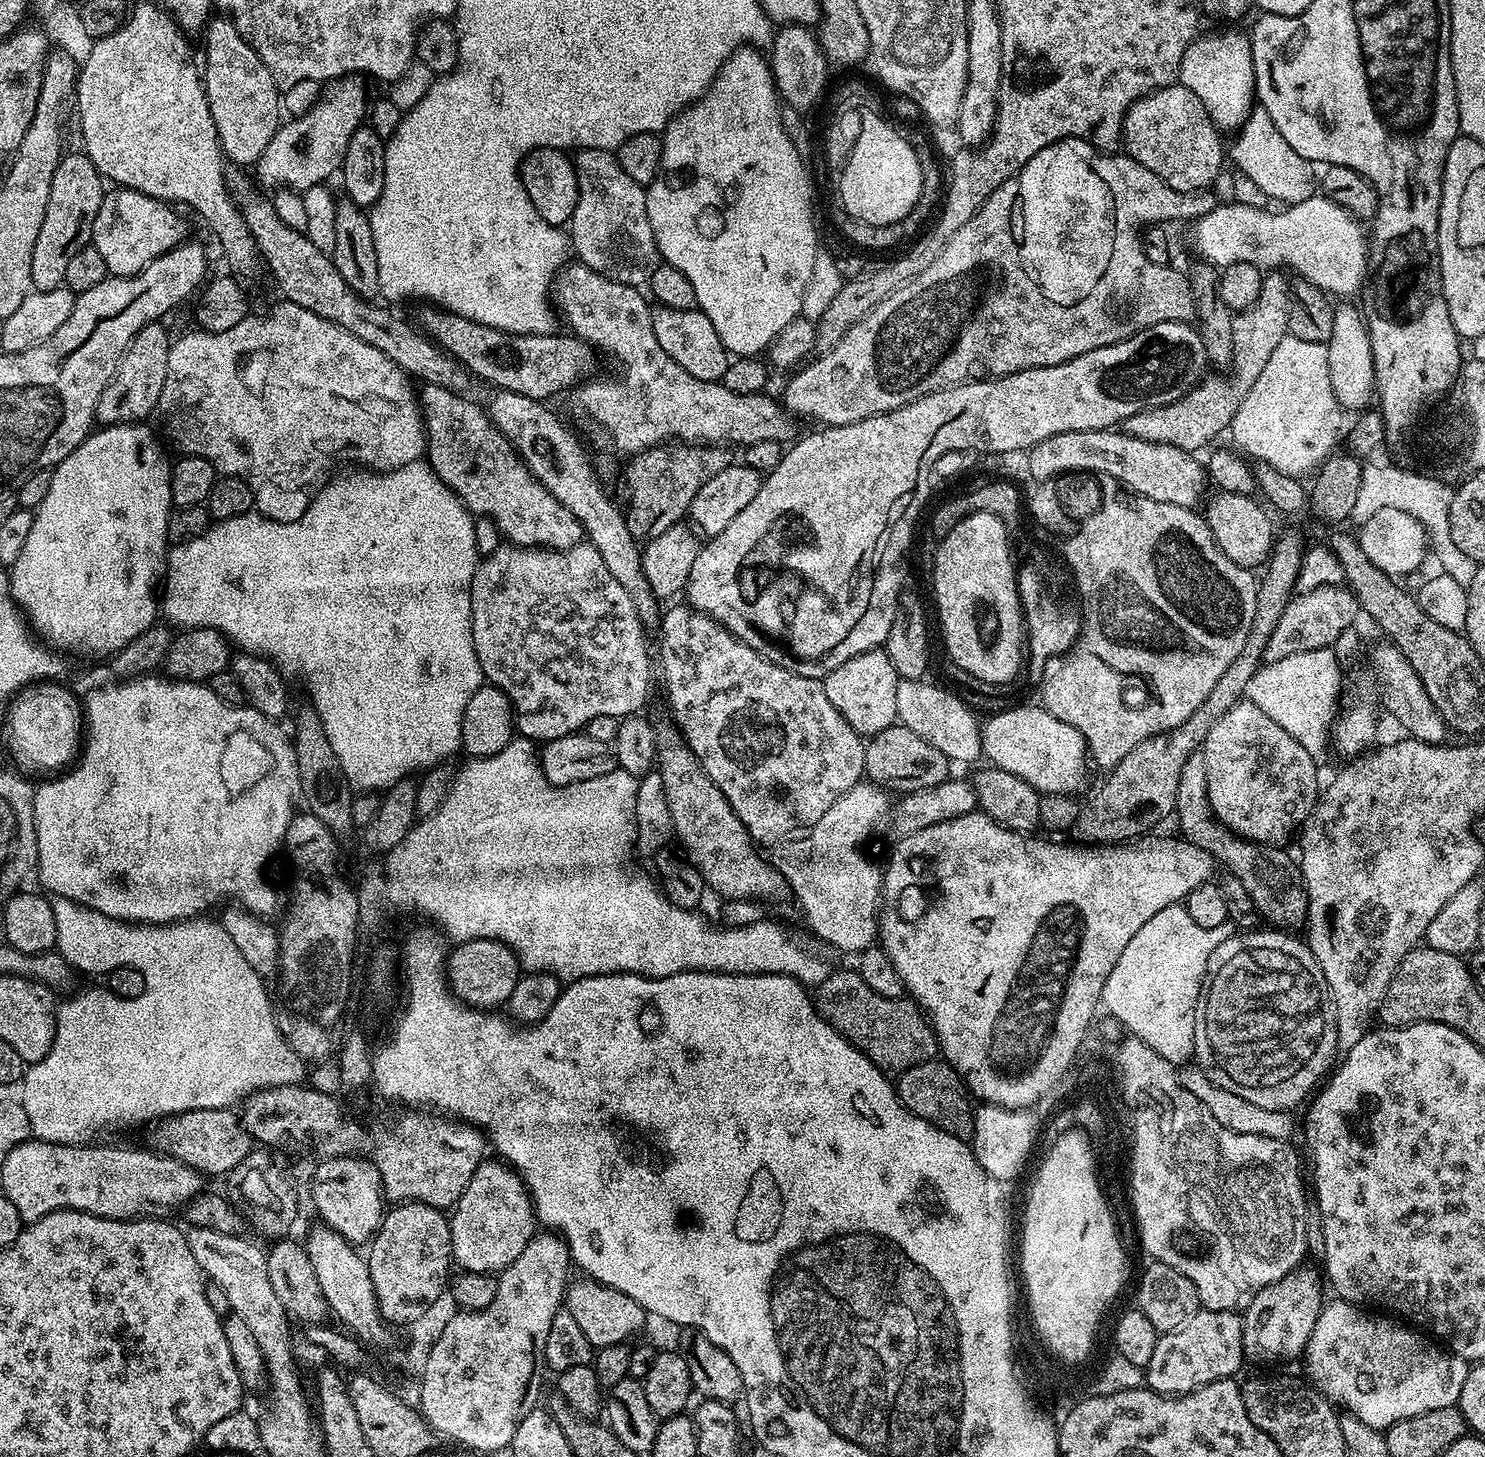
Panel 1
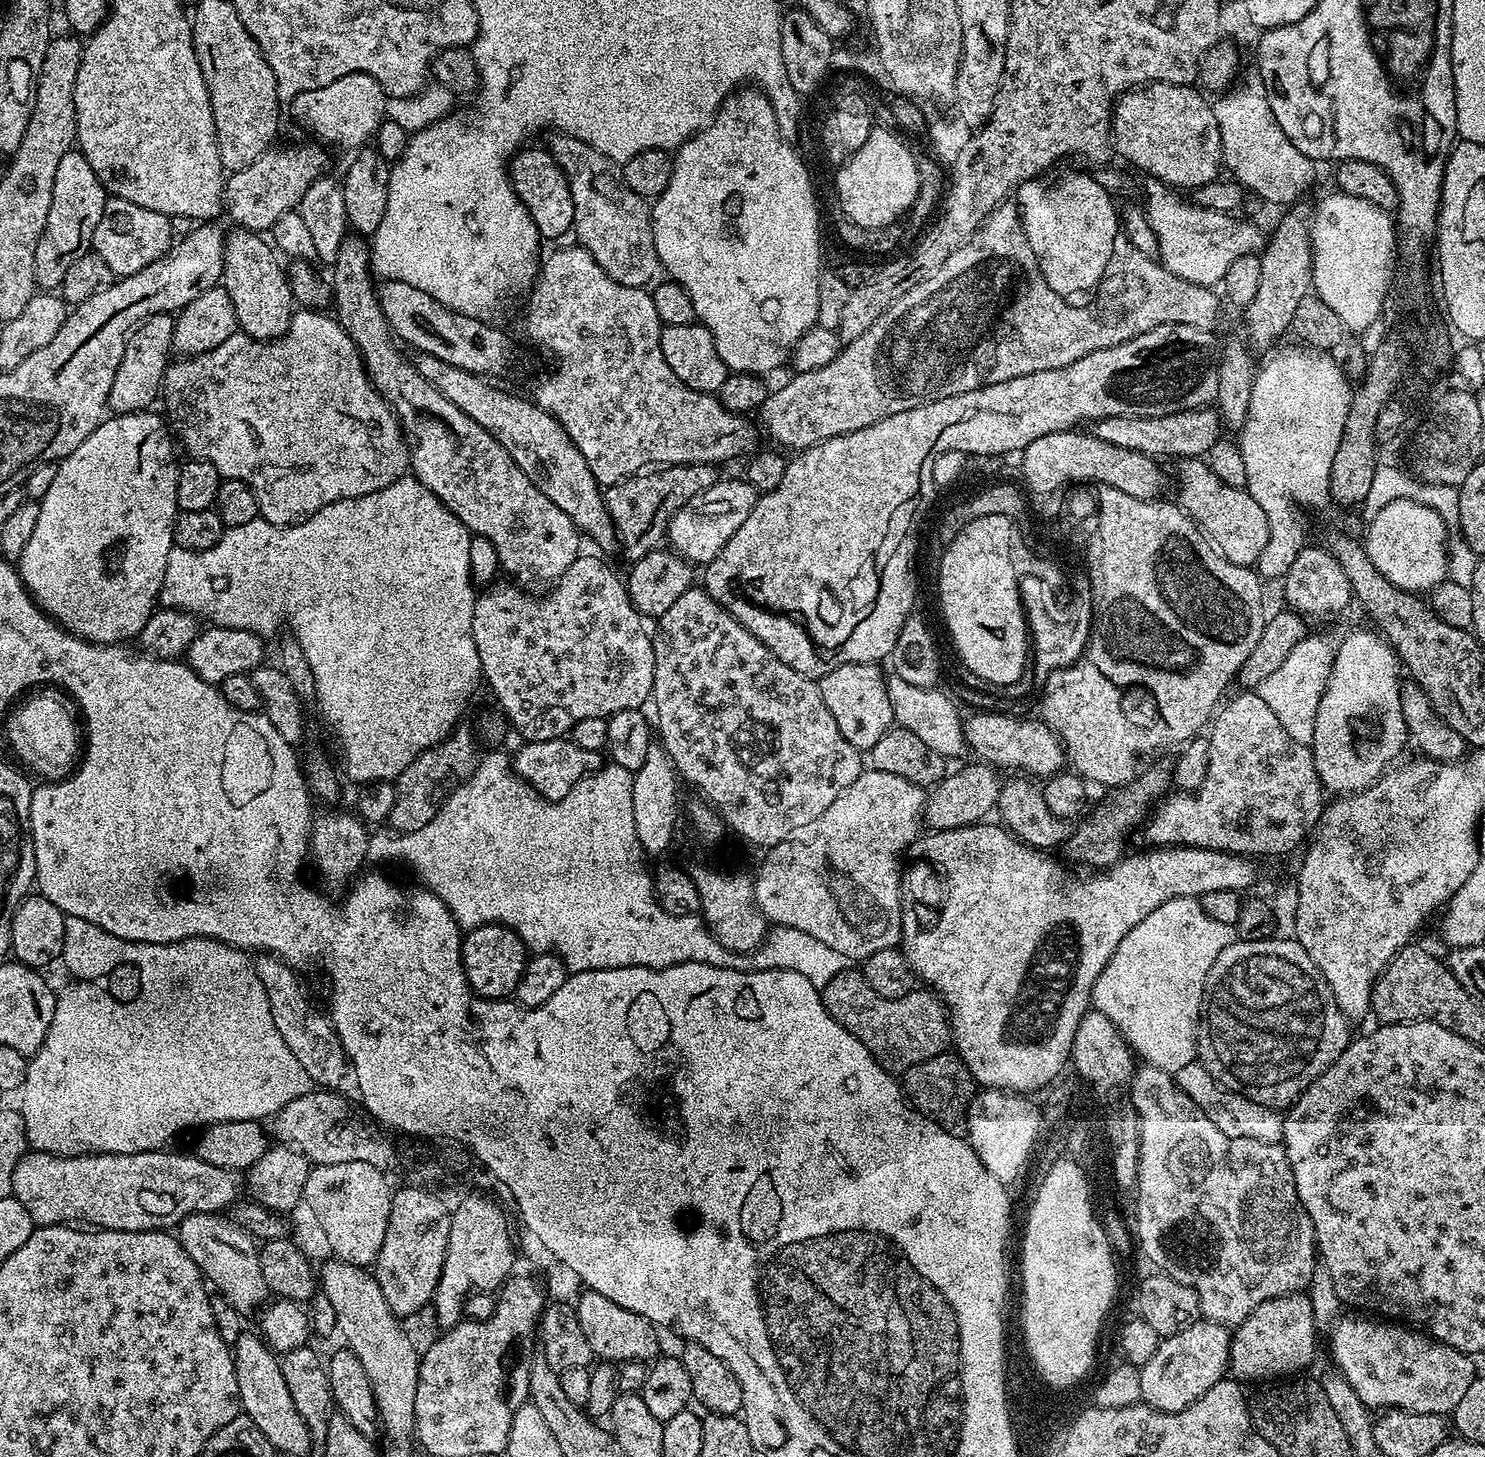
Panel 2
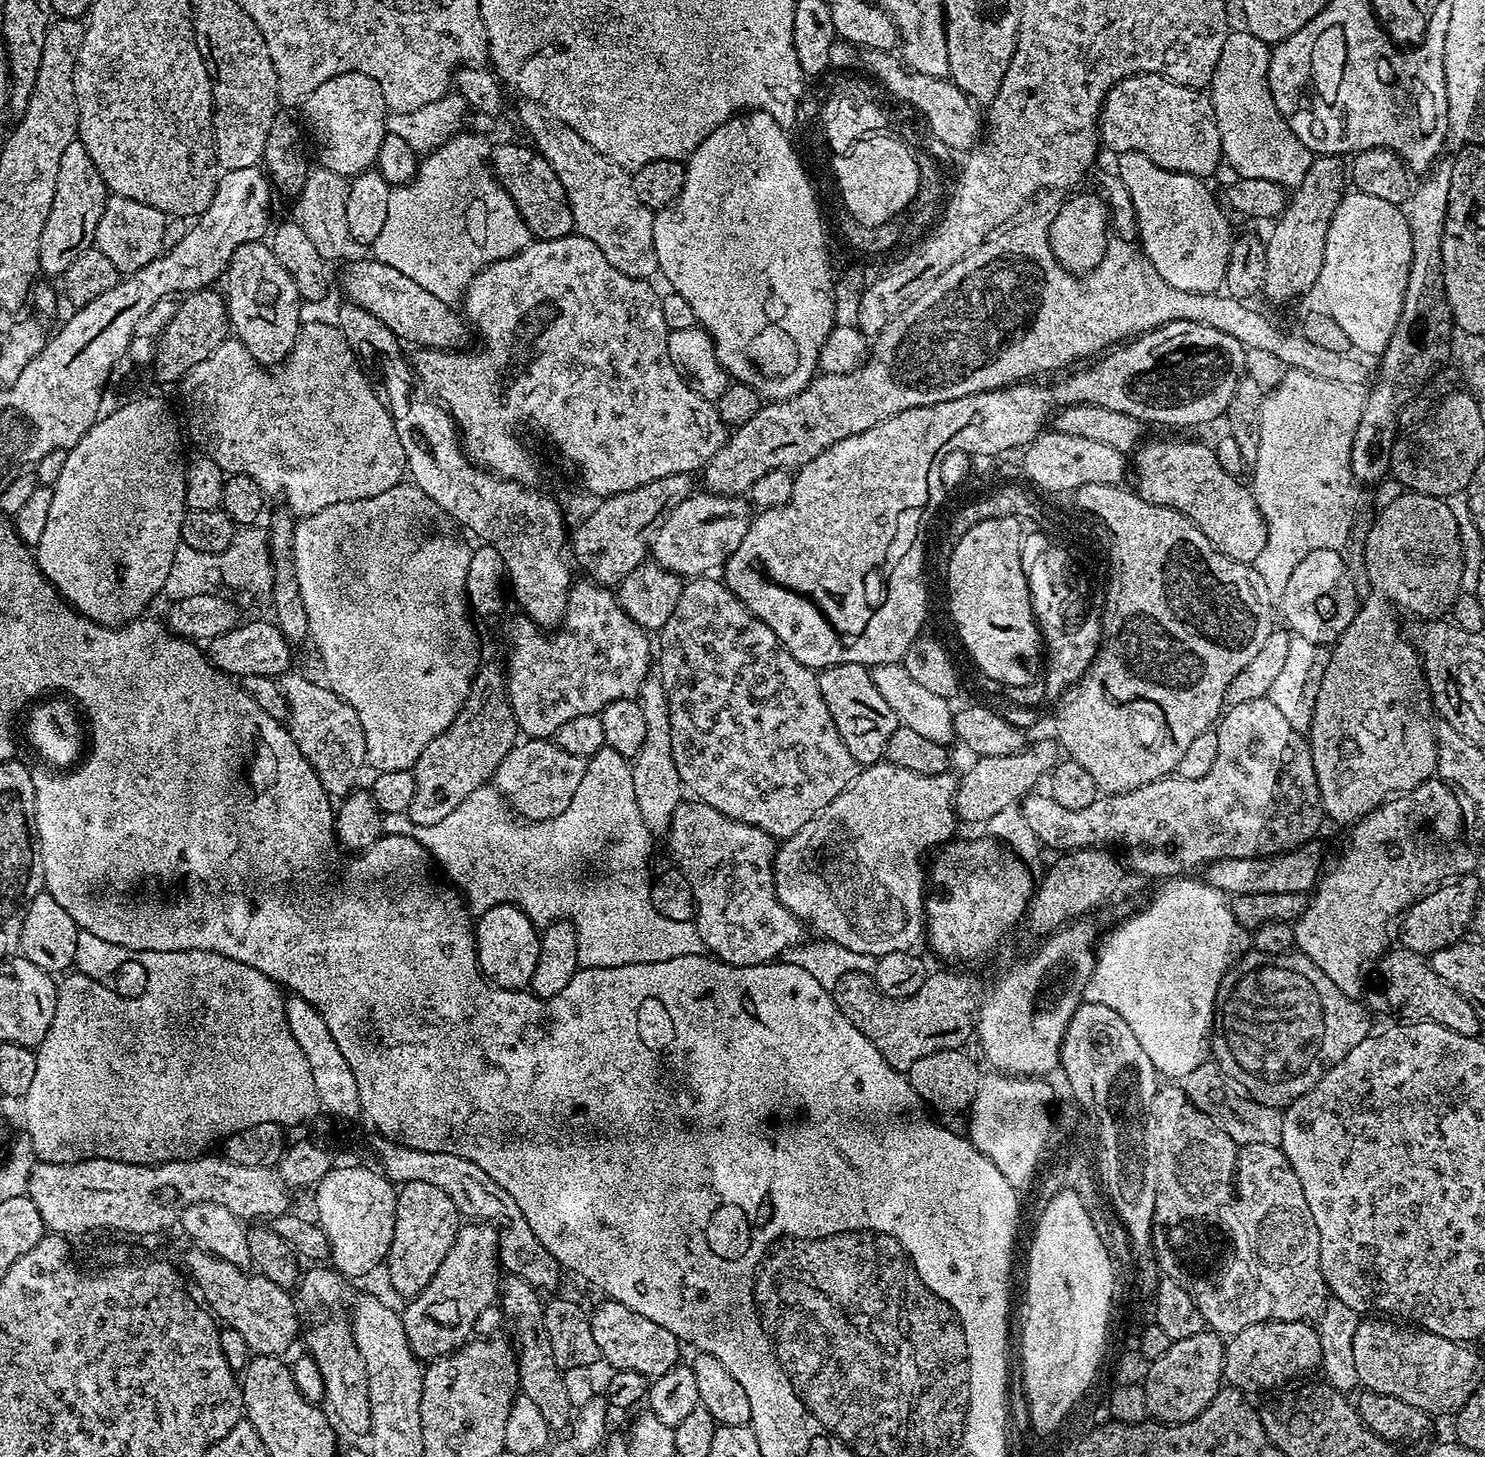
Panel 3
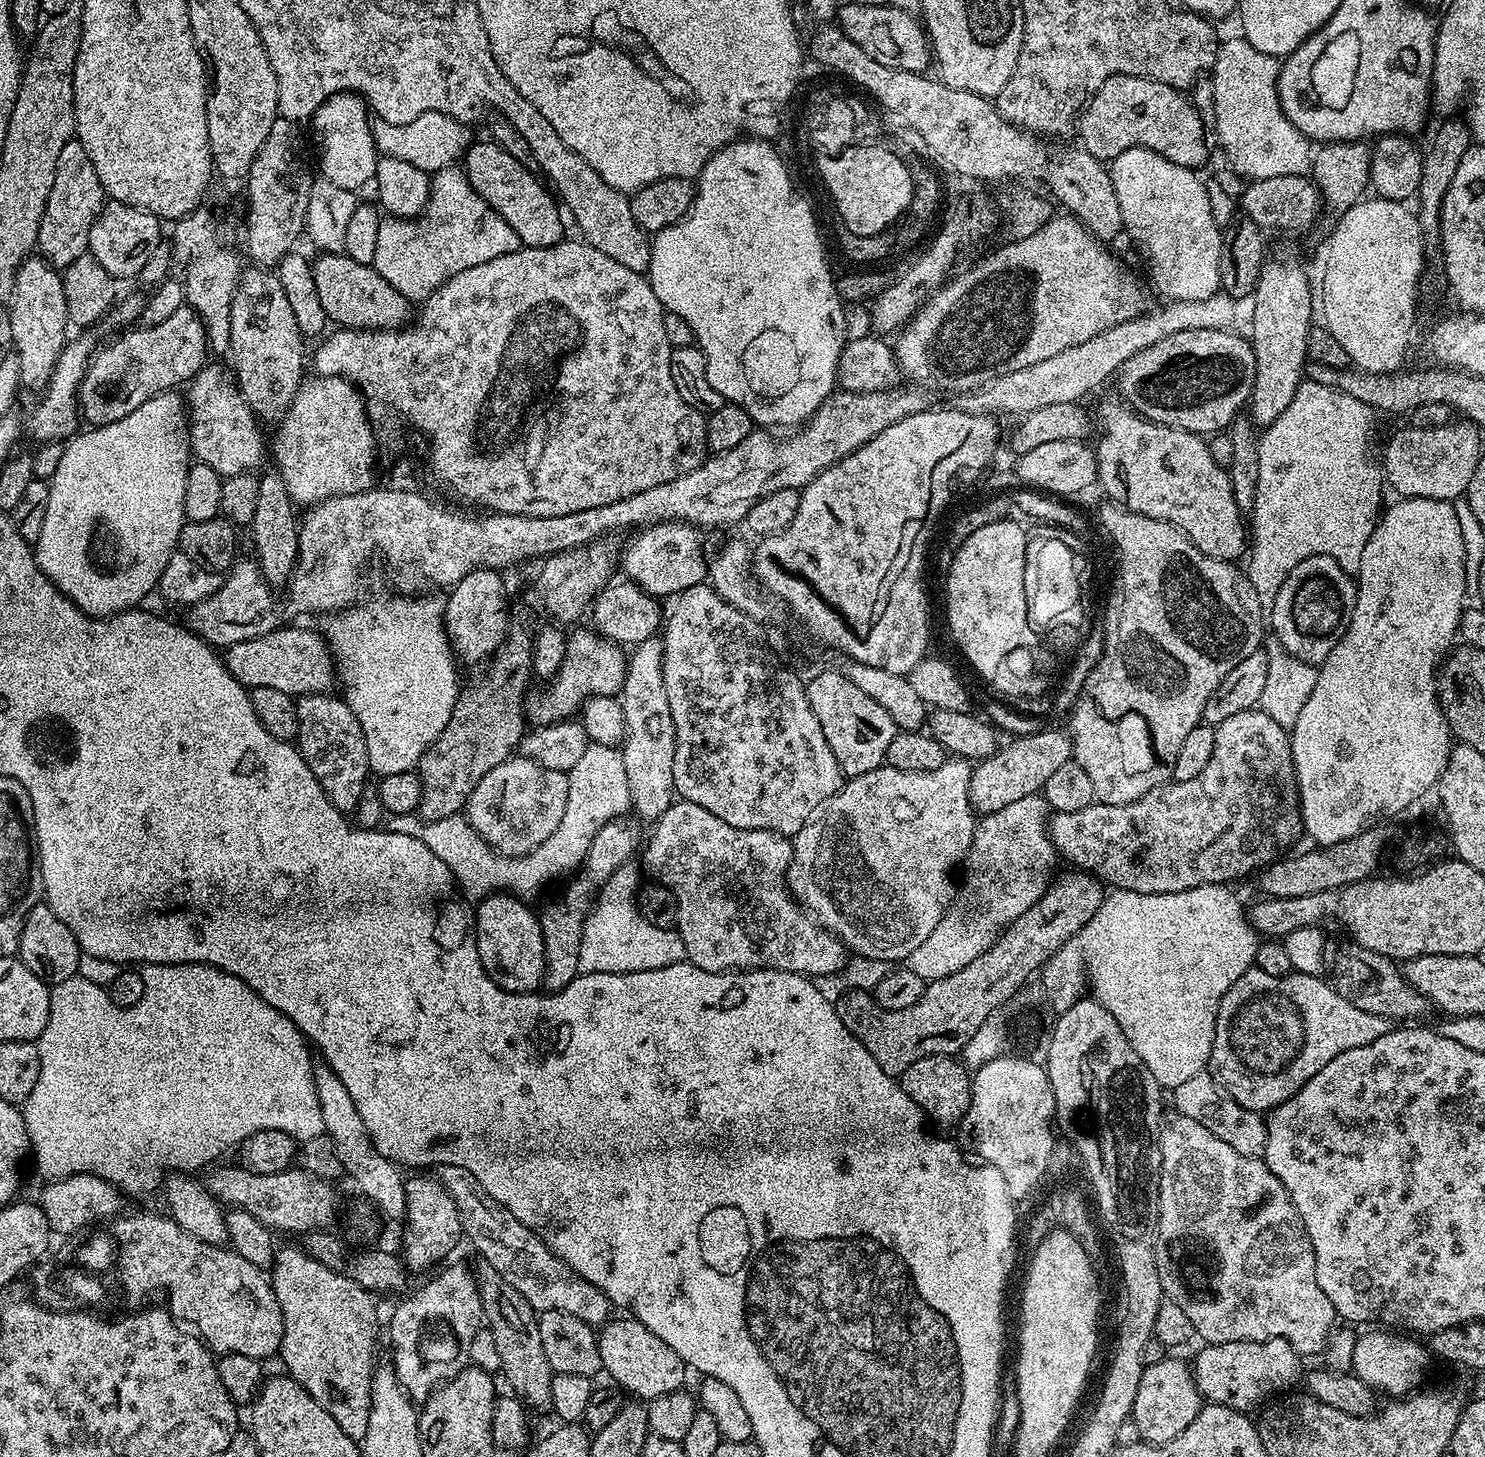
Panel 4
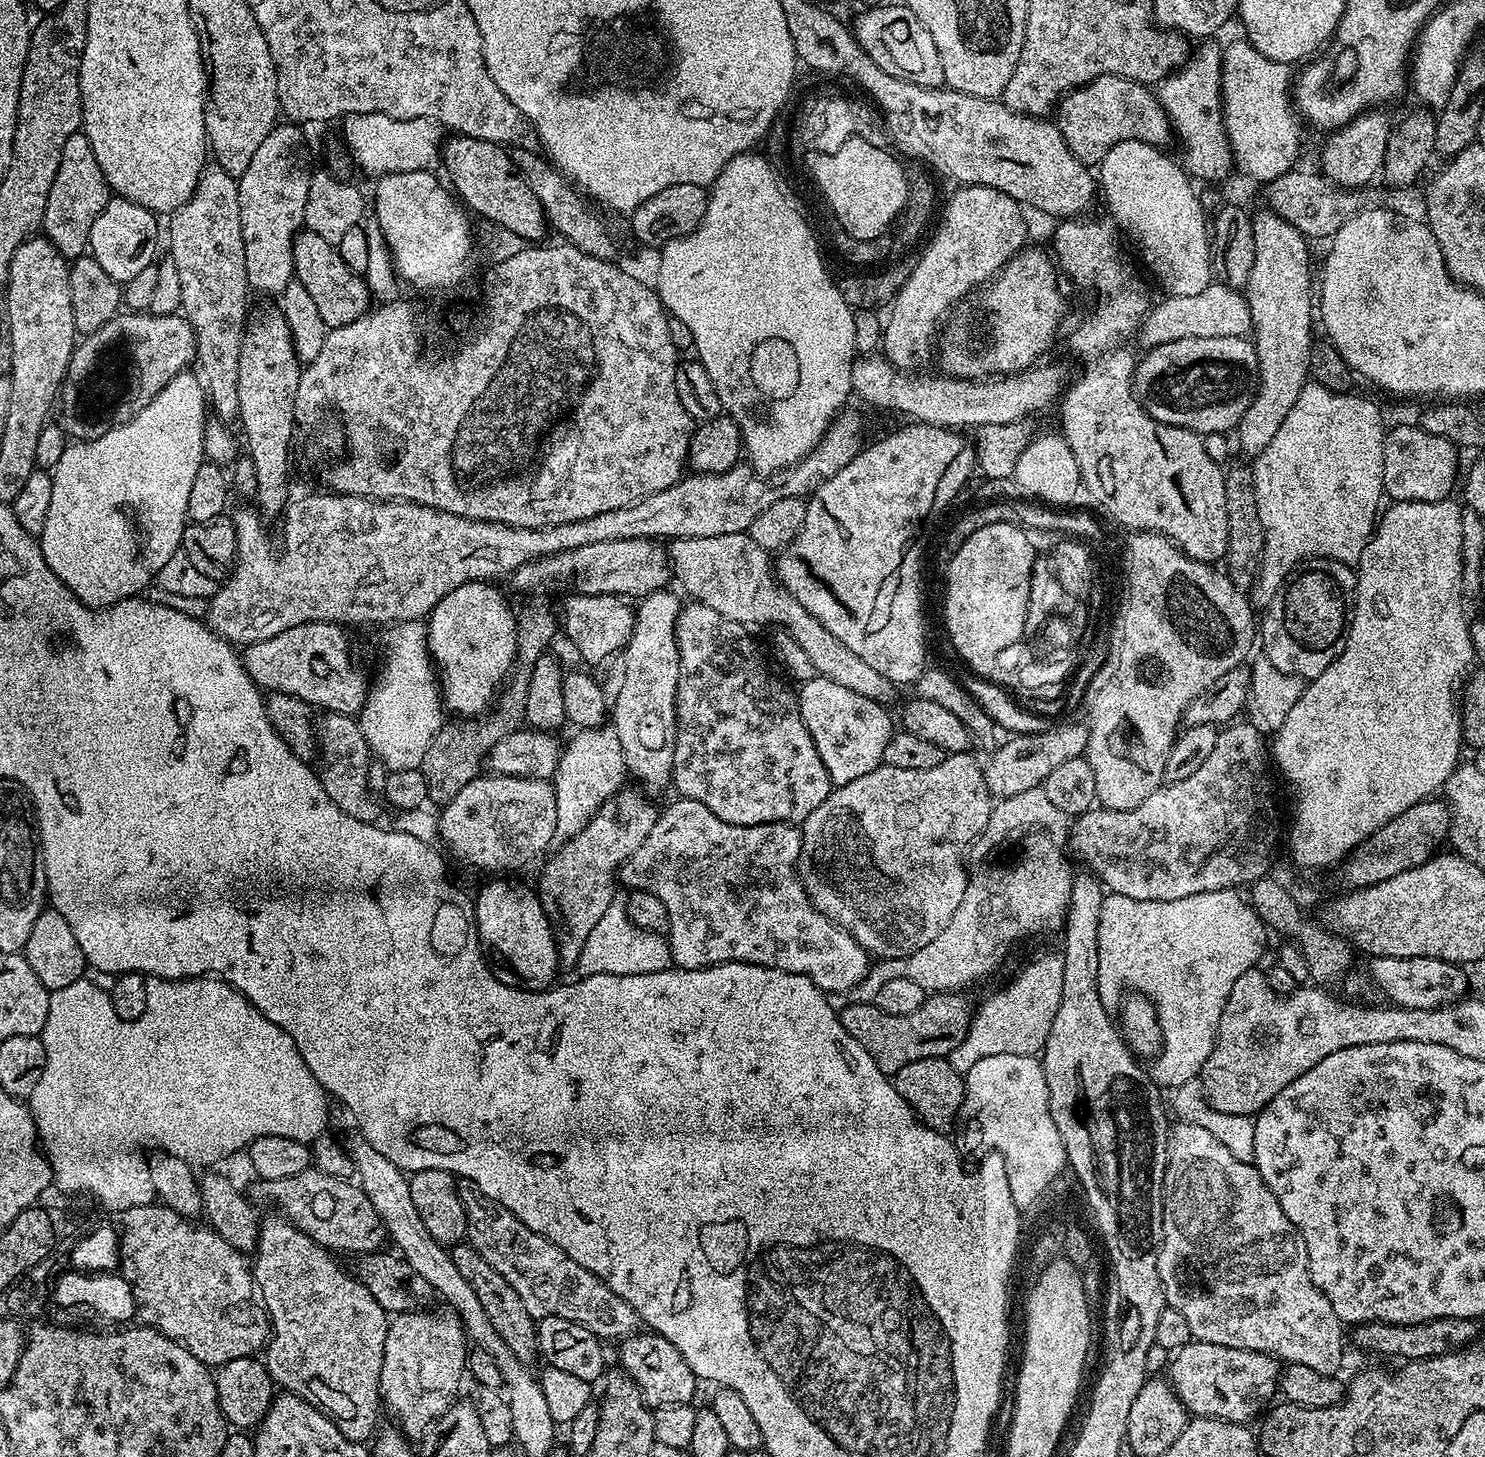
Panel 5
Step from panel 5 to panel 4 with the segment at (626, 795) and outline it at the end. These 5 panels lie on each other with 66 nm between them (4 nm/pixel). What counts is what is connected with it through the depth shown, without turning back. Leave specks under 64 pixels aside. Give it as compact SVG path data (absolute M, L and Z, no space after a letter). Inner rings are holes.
M617 818L606 822L606 826L602 826L602 830L598 830L598 834L594 834L588 852L584 855L582 871L572 878L577 878L577 880L569 879L564 893L557 900L550 901L544 909L539 909L538 919L542 930L542 946L544 947L542 988L545 993L561 992L581 971L580 947L584 933L584 919L589 914L594 897L604 887L605 881L612 877L612 872L620 868L620 865L629 863L633 859L632 851L636 847L636 851L641 847L642 836L640 840L639 828L641 825L635 819L632 819L633 821L628 819Z

